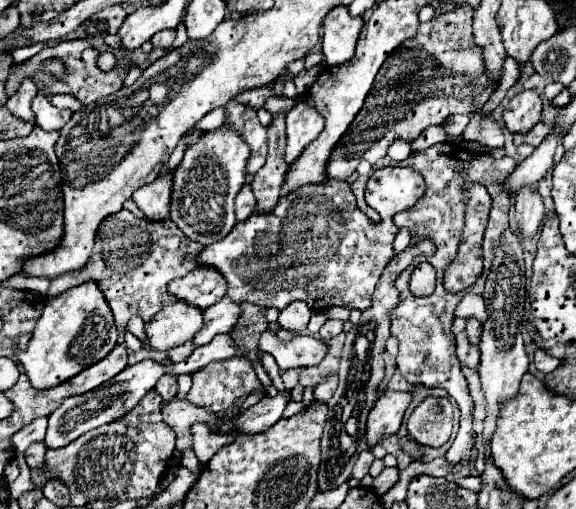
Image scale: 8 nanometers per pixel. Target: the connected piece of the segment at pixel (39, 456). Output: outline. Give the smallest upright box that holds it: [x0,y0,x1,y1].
[27,442,47,470]

